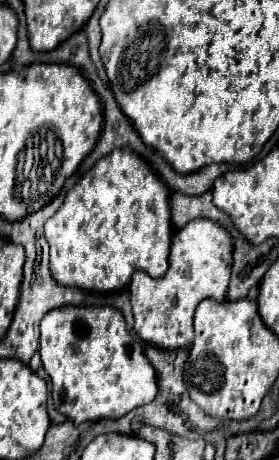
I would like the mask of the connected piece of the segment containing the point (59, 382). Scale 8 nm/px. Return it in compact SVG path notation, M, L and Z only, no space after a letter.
M64 306L50 310L40 324L40 356L46 374L52 380L52 400L58 412L70 418L74 424L96 422L102 418L122 418L130 410L144 406L154 400L156 372L152 364L146 360L142 346L134 342L134 338L126 330L126 322L122 312L110 306L86 308L86 306Z

